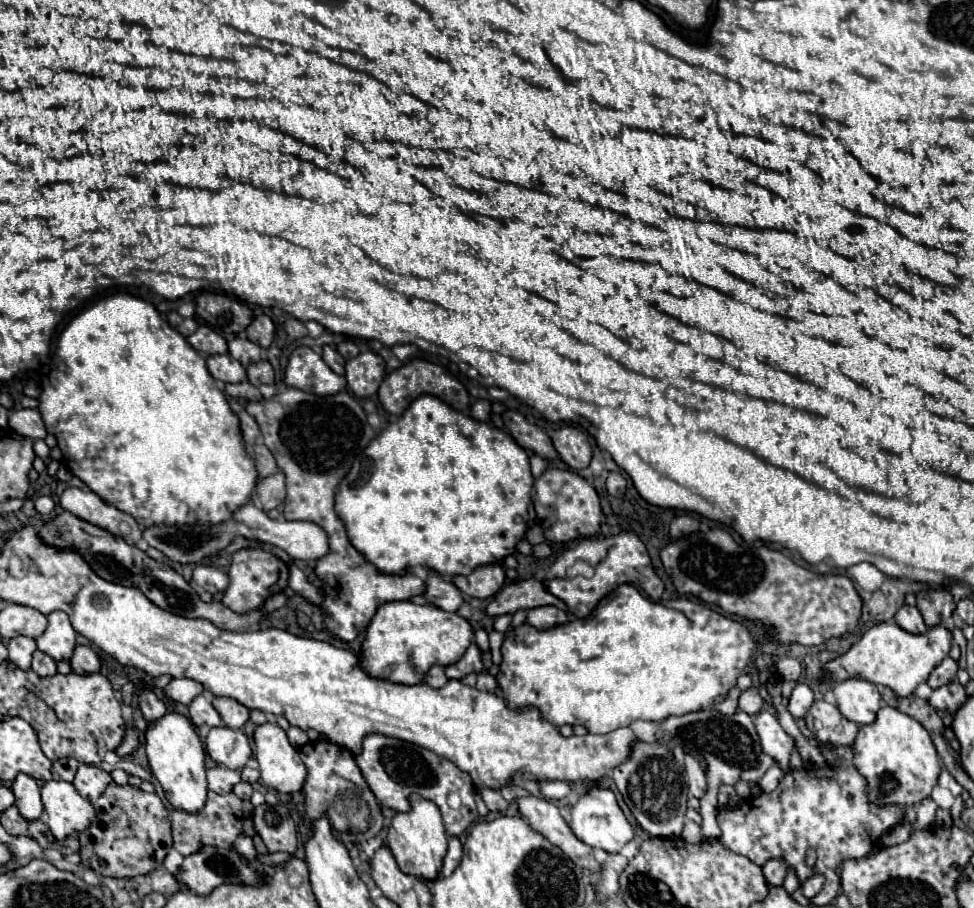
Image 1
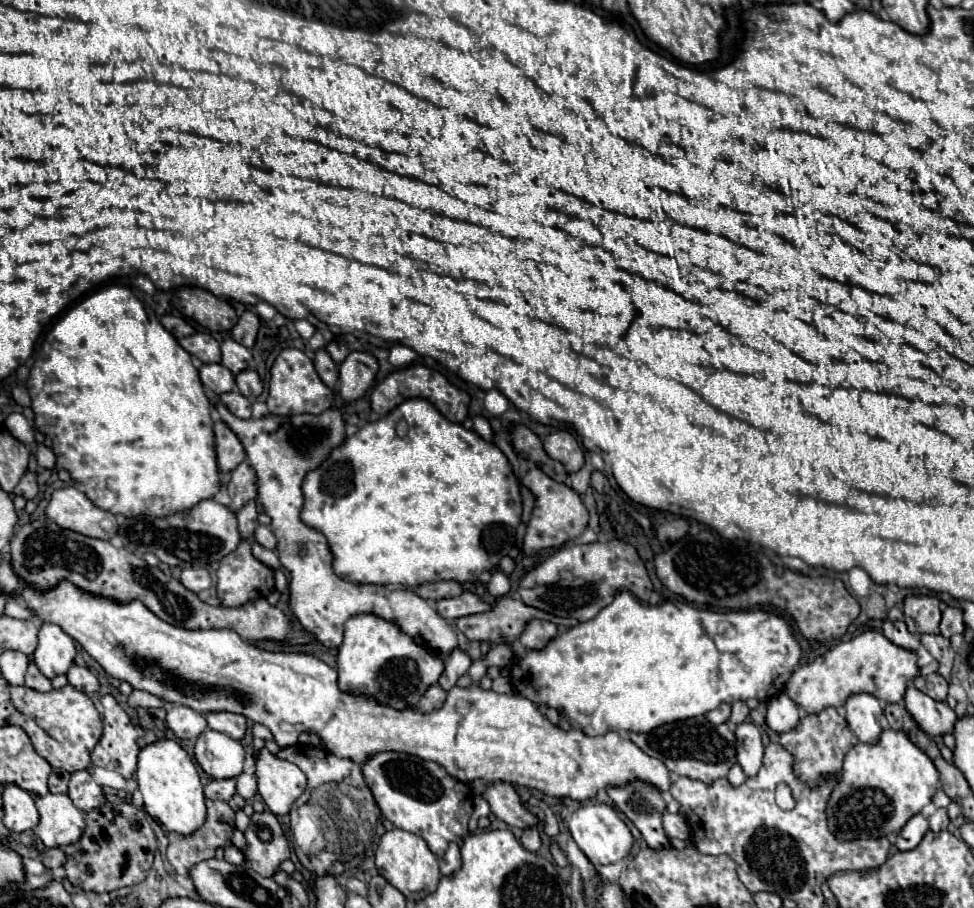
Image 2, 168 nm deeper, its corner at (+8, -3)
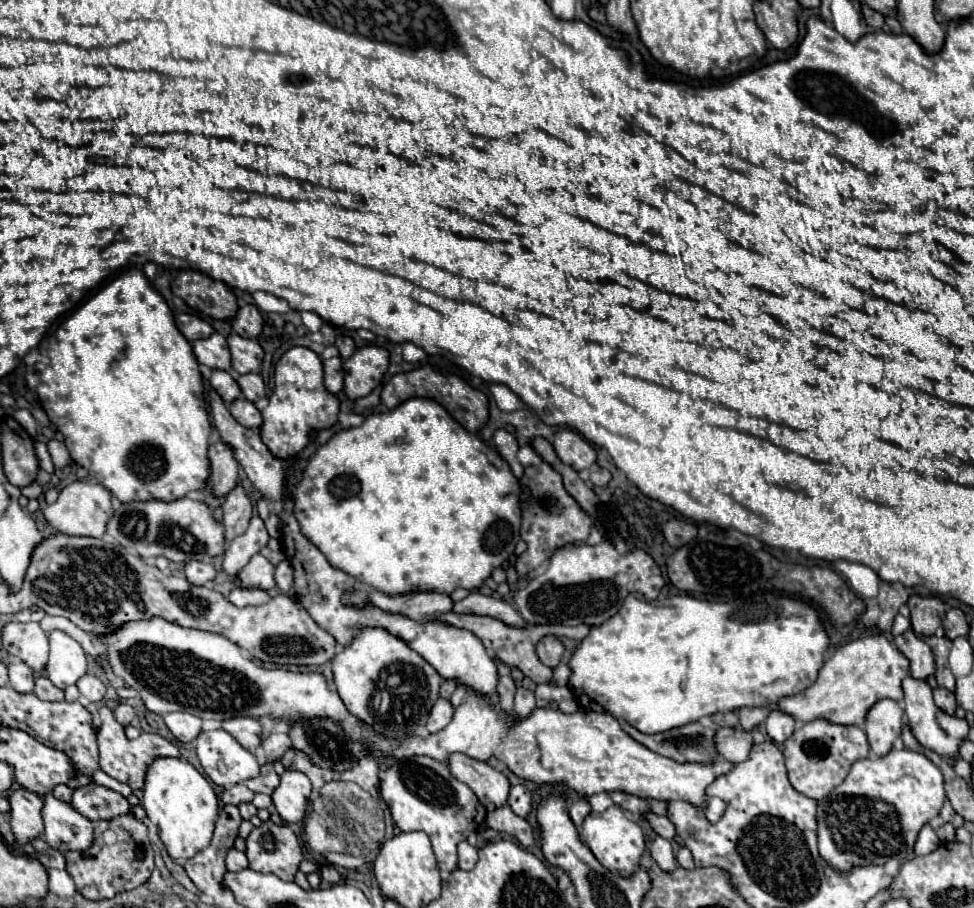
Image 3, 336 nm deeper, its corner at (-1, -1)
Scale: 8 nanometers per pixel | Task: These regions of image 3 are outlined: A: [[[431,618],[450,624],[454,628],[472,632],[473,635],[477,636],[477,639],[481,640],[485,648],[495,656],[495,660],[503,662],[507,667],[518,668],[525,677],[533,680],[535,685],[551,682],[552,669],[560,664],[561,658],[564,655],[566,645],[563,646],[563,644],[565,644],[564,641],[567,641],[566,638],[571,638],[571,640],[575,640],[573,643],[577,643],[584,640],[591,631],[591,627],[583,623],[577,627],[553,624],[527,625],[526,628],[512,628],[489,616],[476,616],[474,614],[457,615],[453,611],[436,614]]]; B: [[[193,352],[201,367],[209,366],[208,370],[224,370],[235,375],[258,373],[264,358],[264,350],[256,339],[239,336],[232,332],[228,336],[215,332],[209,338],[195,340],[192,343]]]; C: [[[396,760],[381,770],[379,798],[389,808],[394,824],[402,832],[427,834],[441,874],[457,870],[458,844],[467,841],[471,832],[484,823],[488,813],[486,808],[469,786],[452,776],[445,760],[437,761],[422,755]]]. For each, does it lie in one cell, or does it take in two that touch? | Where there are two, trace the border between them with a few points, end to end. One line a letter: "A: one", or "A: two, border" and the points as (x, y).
A: two, border (563, 641), (554, 635), (547, 635), (535, 646), (535, 653), (538, 659), (551, 669)
B: two, border (226, 337), (230, 354), (232, 371)
C: one

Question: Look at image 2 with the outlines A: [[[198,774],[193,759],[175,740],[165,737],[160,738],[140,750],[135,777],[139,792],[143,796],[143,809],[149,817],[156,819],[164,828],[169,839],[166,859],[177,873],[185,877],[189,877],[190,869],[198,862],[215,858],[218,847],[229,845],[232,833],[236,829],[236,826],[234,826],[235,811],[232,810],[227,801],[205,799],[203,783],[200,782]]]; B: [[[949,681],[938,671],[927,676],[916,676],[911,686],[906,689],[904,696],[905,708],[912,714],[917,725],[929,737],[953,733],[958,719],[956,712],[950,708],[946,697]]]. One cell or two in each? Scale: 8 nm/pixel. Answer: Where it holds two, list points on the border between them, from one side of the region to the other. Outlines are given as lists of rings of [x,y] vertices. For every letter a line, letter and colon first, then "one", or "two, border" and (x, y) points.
A: two, border (205, 799), (206, 815), (204, 821), (196, 829), (189, 834), (171, 832), (168, 835)
B: two, border (912, 683), (916, 688), (931, 697), (944, 701)

